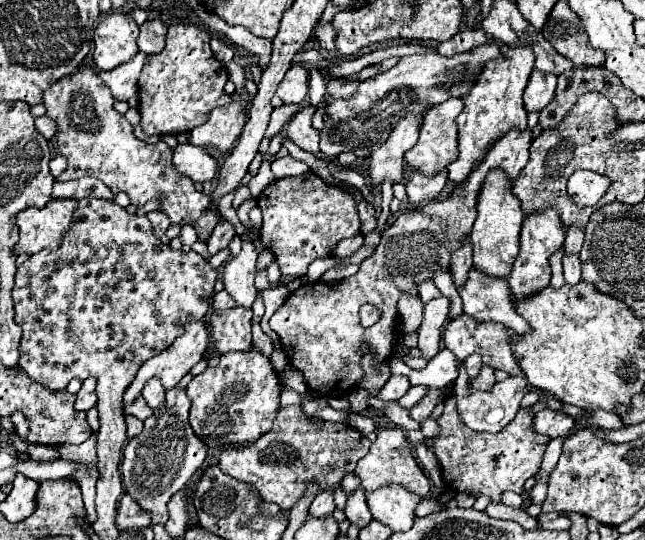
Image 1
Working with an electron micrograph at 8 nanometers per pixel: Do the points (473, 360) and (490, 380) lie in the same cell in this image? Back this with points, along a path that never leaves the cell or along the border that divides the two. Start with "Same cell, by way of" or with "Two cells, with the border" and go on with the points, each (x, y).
Two cells, with the border (469, 379), (474, 379), (474, 377), (478, 376), (478, 373), (480, 372), (480, 369), (482, 368), (483, 364)

